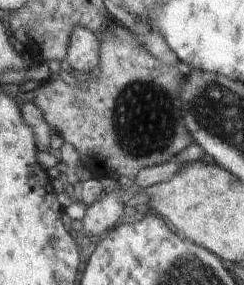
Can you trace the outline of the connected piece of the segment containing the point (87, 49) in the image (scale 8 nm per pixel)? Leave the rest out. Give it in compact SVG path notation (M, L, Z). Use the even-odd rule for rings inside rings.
M75 27L70 35L66 61L76 73L94 72L100 63L98 39L86 27Z

